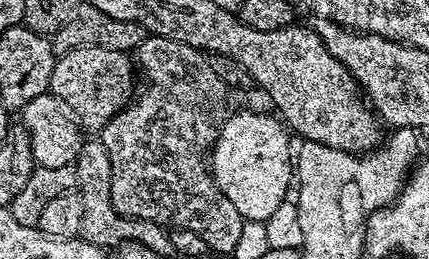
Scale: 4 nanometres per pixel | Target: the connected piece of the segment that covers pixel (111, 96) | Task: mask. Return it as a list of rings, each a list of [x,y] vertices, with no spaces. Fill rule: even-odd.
[[[79,47],[57,58],[48,82],[51,94],[64,104],[69,116],[85,132],[107,128],[108,122],[133,98],[134,63],[125,52],[101,47]]]

